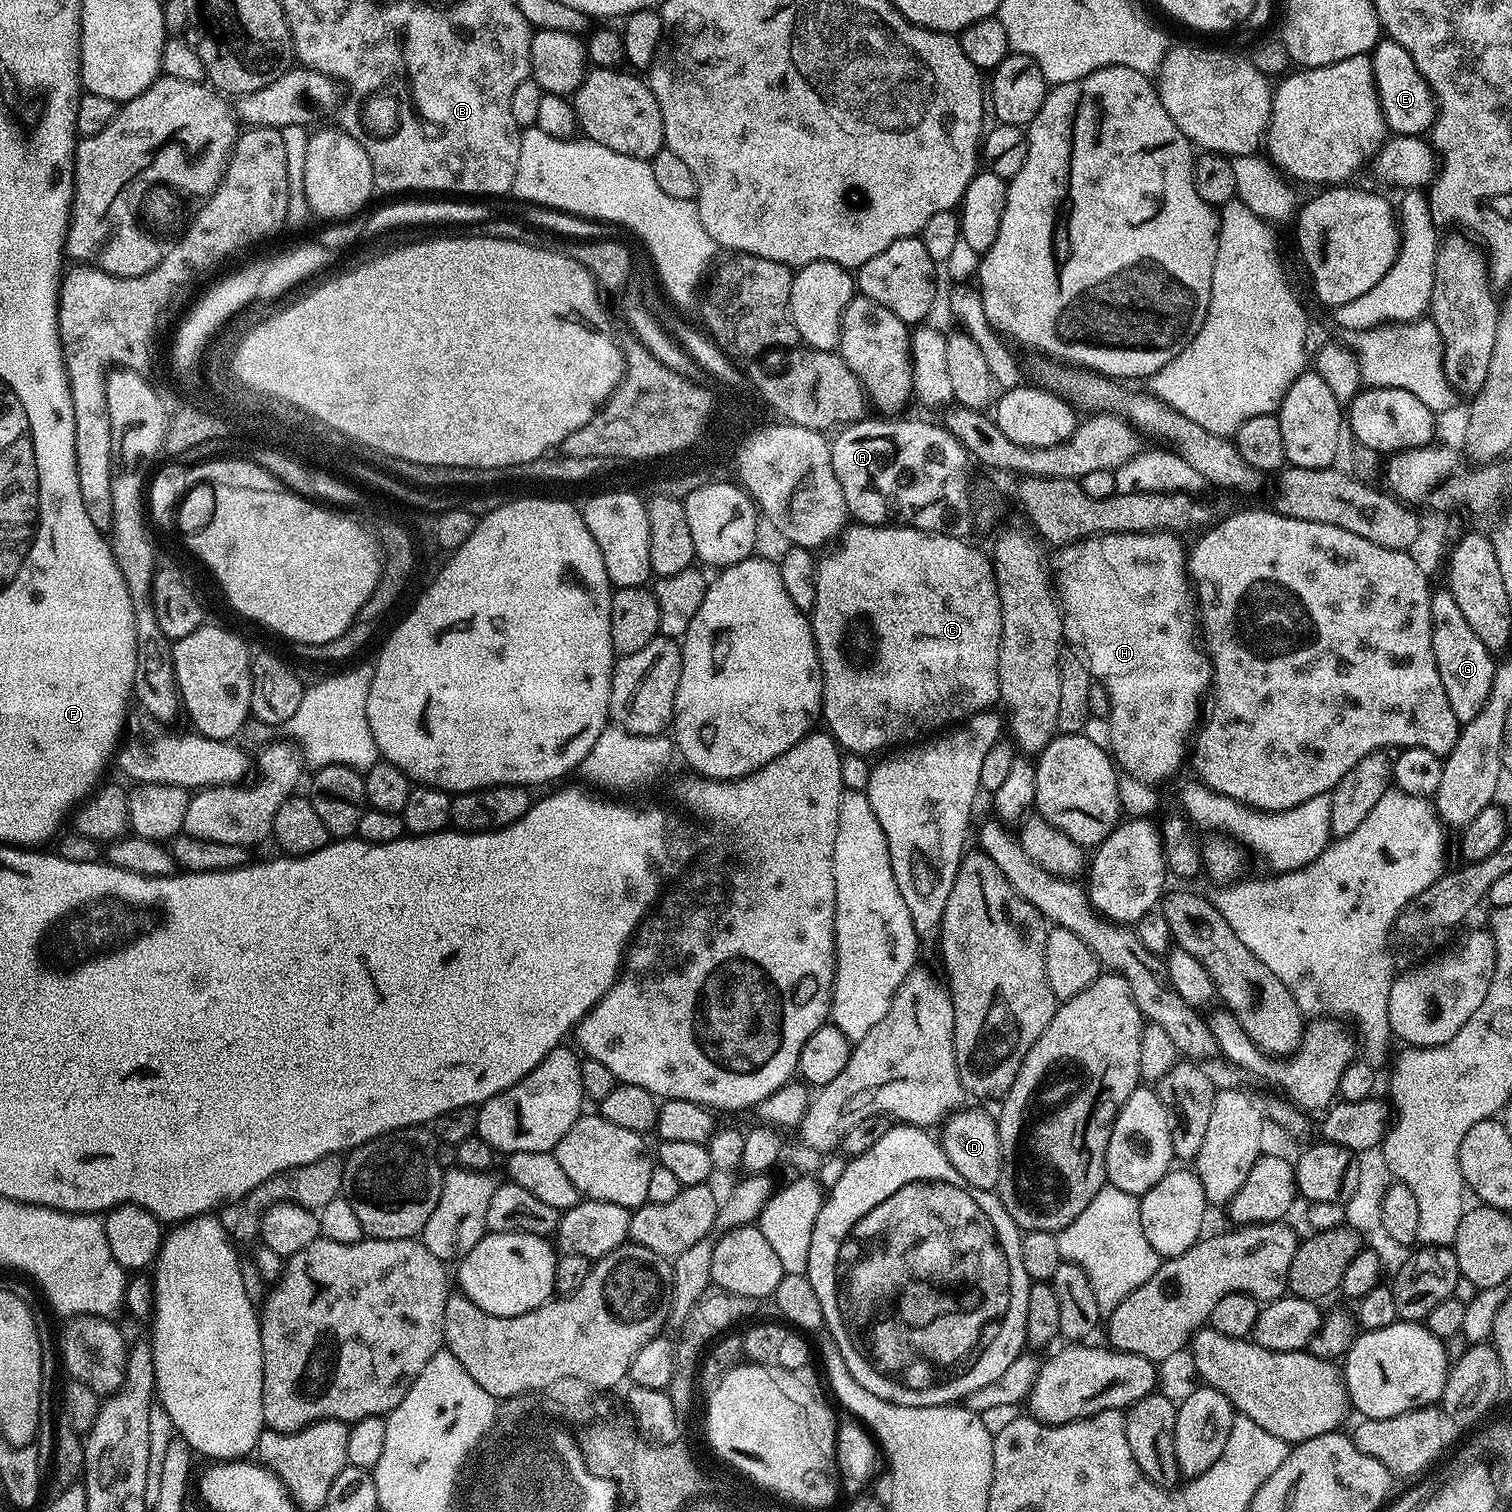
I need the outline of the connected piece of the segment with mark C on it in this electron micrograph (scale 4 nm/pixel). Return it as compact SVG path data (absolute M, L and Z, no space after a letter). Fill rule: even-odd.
M852 522L845 527L835 541L833 550L829 556L820 556L816 566L816 597L814 598L814 606L810 613L812 621L812 633L814 634L814 642L818 650L818 658L820 659L820 669L822 670L822 720L826 725L827 731L833 740L840 745L841 749L848 754L869 754L868 752L880 752L895 749L897 746L907 745L909 742L916 742L923 732L939 733L939 728L959 725L961 722L967 722L972 716L979 712L989 711L993 707L992 703L1000 700L1000 683L998 682L998 654L1000 653L1000 639L1002 638L1002 606L1000 605L1000 595L998 594L998 586L996 585L996 575L992 569L991 559L987 555L984 556L975 548L974 545L968 544L967 539L959 536L943 536L937 532L923 532L917 528L905 528L903 526L881 526L879 524L861 524Z

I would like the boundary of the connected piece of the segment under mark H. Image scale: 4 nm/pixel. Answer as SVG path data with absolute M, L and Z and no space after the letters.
M1115 532L1106 536L1089 536L1087 540L1080 540L1077 544L1059 549L1058 599L1064 613L1064 639L1069 645L1079 649L1088 665L1089 672L1099 683L1101 680L1105 690L1108 691L1108 700L1112 703L1112 748L1110 747L1110 752L1115 763L1125 773L1151 786L1156 786L1159 780L1174 775L1179 770L1180 763L1183 760L1185 763L1186 741L1202 714L1198 704L1200 695L1209 691L1212 680L1211 663L1205 649L1198 643L1198 608L1194 603L1194 594L1190 589L1190 581L1186 573L1186 548L1180 545L1180 540L1179 535L1171 532Z

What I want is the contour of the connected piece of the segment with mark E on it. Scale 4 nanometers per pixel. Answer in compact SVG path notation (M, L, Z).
M1384 38L1372 49L1370 55L1376 92L1380 96L1384 123L1388 125L1389 133L1423 137L1436 120L1436 102L1426 78L1422 78L1418 66L1414 66L1411 54L1402 50L1398 42Z

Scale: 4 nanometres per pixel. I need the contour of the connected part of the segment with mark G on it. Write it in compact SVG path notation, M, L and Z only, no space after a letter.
M1447 590L1432 593L1432 653L1446 698L1450 698L1450 710L1454 710L1461 725L1478 718L1491 697L1497 661L1492 660L1493 653L1484 645L1482 638L1470 630L1470 622L1466 622L1458 602L1454 602L1454 594Z

